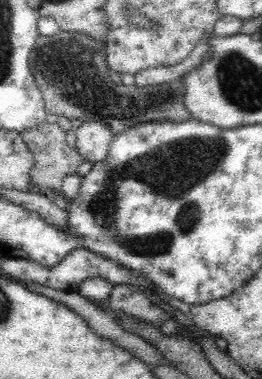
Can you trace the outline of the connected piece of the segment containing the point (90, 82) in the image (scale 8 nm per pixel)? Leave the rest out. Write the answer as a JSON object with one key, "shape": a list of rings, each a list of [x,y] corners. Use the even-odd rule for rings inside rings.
{"shape":[[[59,30],[51,36],[39,35],[34,43],[32,54],[29,56],[29,65],[40,88],[46,103],[46,111],[49,114],[66,117],[75,124],[84,121],[98,121],[105,123],[114,135],[122,130],[134,128],[142,122],[172,121],[185,122],[191,118],[184,105],[184,87],[180,79],[158,86],[118,86],[110,78],[110,69],[107,65],[106,39],[96,41],[95,38],[77,32]]]}

